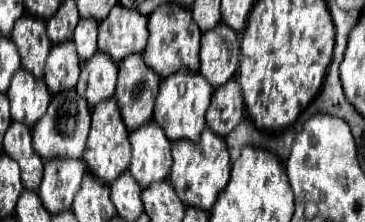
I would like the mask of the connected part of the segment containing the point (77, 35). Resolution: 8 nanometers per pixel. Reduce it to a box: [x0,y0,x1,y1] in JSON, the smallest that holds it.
[72,18,98,60]

